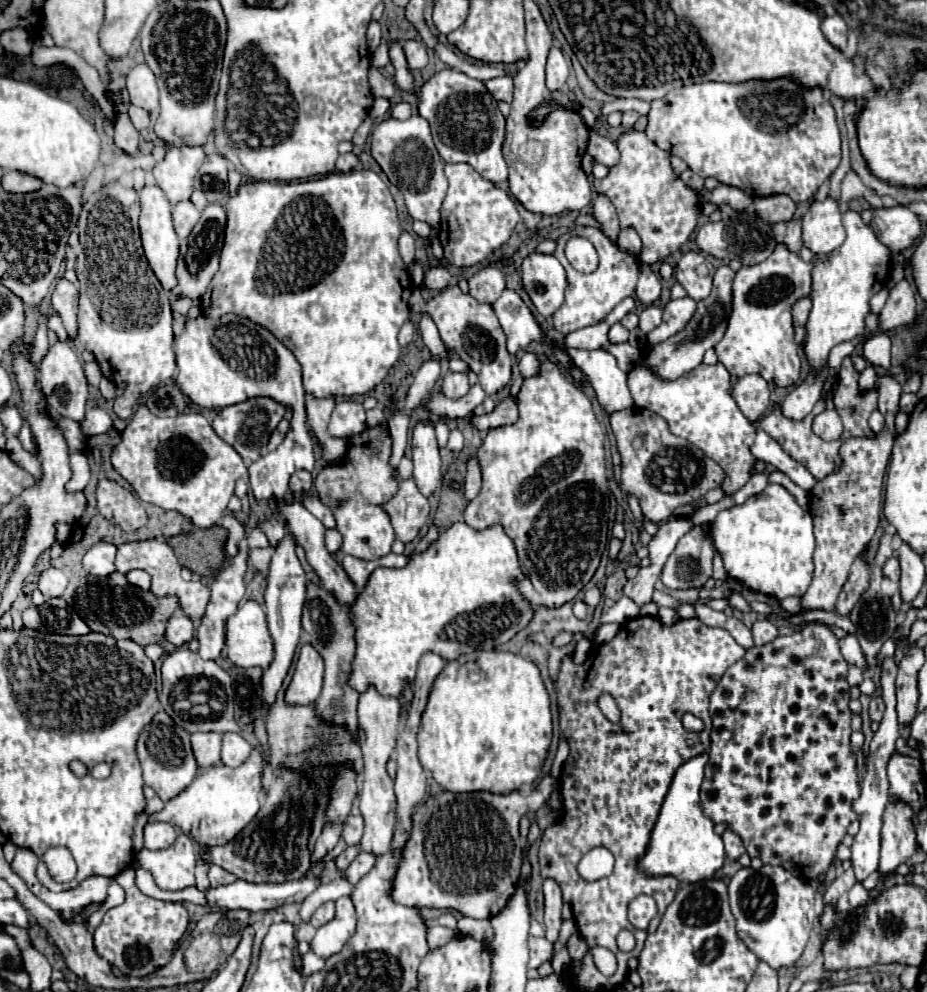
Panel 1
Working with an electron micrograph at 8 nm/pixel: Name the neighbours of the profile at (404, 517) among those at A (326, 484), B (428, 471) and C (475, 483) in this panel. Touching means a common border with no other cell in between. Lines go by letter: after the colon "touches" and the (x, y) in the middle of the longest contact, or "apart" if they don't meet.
A: touches (386, 512)
B: touches (419, 489)
C: apart

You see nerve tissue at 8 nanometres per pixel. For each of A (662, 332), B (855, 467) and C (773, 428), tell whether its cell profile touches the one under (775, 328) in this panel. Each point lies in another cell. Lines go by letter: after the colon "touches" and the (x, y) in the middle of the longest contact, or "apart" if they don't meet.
A: apart
B: apart
C: apart

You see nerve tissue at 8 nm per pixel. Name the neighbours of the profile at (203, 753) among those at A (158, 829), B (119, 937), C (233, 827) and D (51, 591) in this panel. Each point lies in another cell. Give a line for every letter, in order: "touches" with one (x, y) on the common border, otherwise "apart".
A: apart
B: apart
C: touches (210, 766)
D: apart

